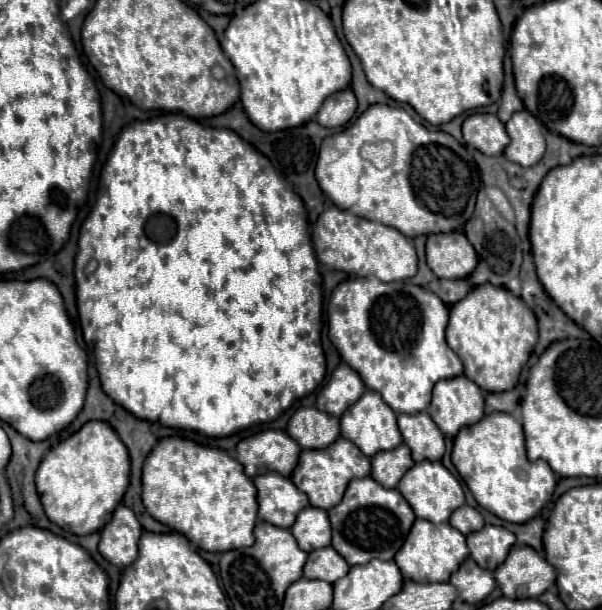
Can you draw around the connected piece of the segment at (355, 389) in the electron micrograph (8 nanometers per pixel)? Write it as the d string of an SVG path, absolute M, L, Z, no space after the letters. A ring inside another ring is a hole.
M339 363L331 379L321 387L317 405L321 411L339 417L347 407L351 407L351 403L355 403L355 399L359 399L359 395L363 395L363 391L365 383L359 379L359 373L347 367L347 363Z

